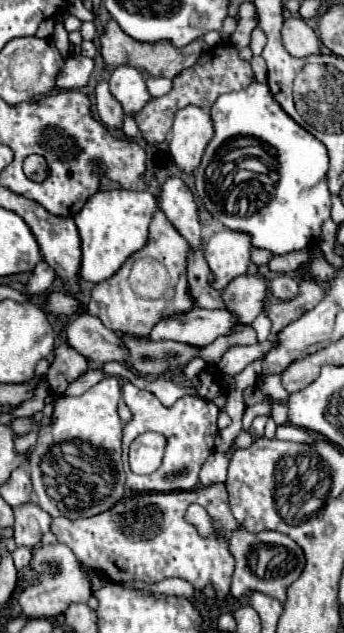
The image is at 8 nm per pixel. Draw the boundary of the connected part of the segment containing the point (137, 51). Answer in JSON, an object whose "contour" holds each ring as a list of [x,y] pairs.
{"contour":[[[110,19],[104,27],[104,31],[100,33],[98,37],[98,45],[100,45],[100,55],[104,57],[104,67],[108,71],[120,67],[120,65],[130,65],[138,71],[144,71],[148,77],[176,77],[180,71],[184,71],[186,67],[194,65],[198,61],[198,57],[206,51],[206,43],[204,41],[192,41],[190,45],[178,49],[178,47],[172,47],[170,43],[158,43],[158,45],[146,45],[146,43],[140,43],[140,41],[134,41],[130,35],[122,33],[120,25]]]}

